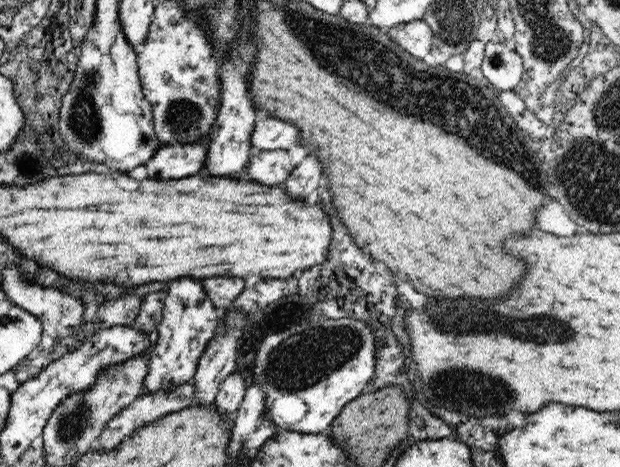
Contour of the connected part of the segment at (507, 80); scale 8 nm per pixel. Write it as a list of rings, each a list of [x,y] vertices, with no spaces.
[[[495,39],[489,41],[485,47],[485,57],[482,60],[483,65],[481,65],[483,75],[497,89],[503,89],[503,91],[515,89],[521,81],[523,61],[507,45],[493,43],[493,41]]]

